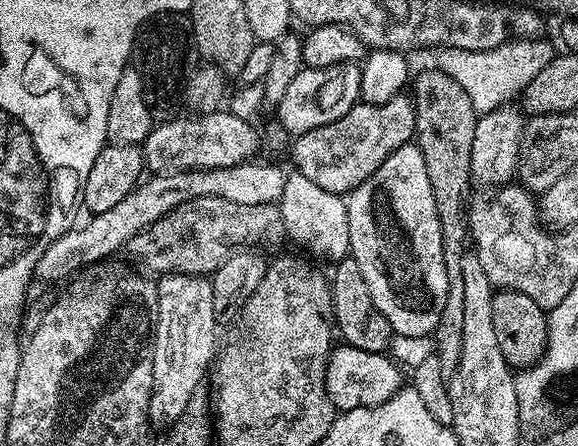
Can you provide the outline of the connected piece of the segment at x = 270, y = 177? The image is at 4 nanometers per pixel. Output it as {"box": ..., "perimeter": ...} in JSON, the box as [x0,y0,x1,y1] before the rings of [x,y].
{"box":[34,161,287,283],"perimeter":[[[247,161],[235,167],[206,170],[171,171],[155,174],[147,183],[139,182],[133,191],[108,212],[90,215],[83,227],[71,226],[70,230],[56,237],[56,241],[52,241],[52,245],[48,245],[44,253],[40,253],[40,261],[36,261],[34,279],[42,283],[58,283],[61,279],[69,280],[85,272],[82,271],[85,267],[125,248],[131,237],[140,233],[140,229],[152,225],[152,221],[164,217],[172,209],[196,197],[224,197],[224,201],[236,201],[236,205],[277,204],[284,193],[287,172],[274,163],[258,162]]]}

